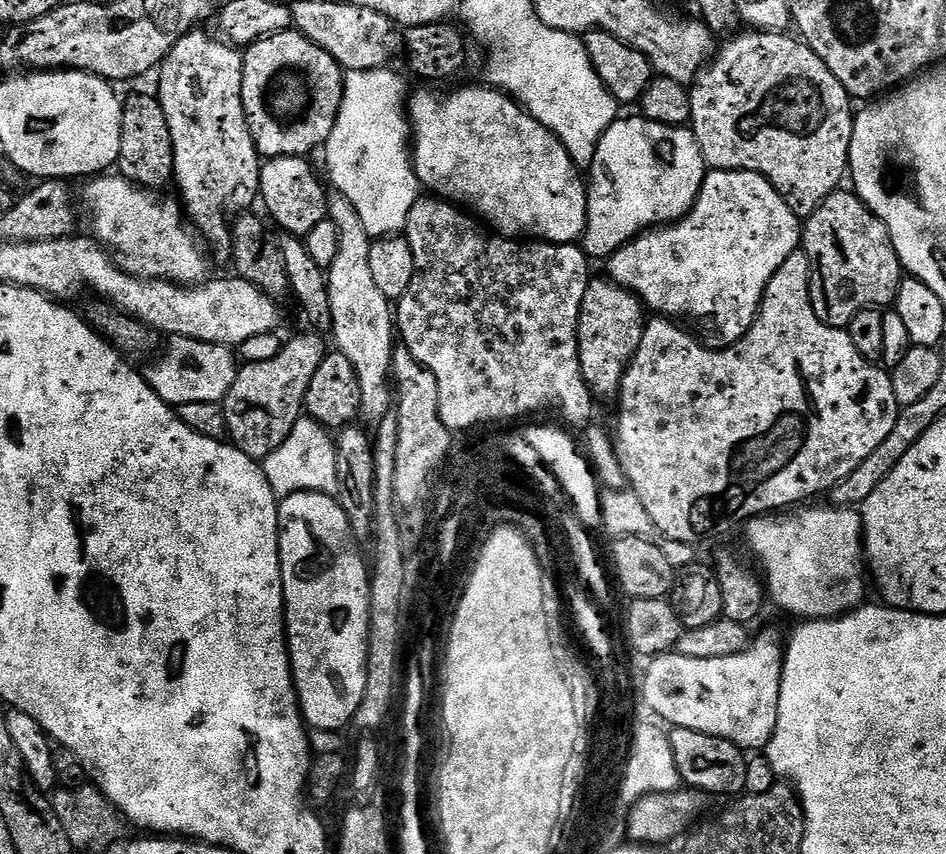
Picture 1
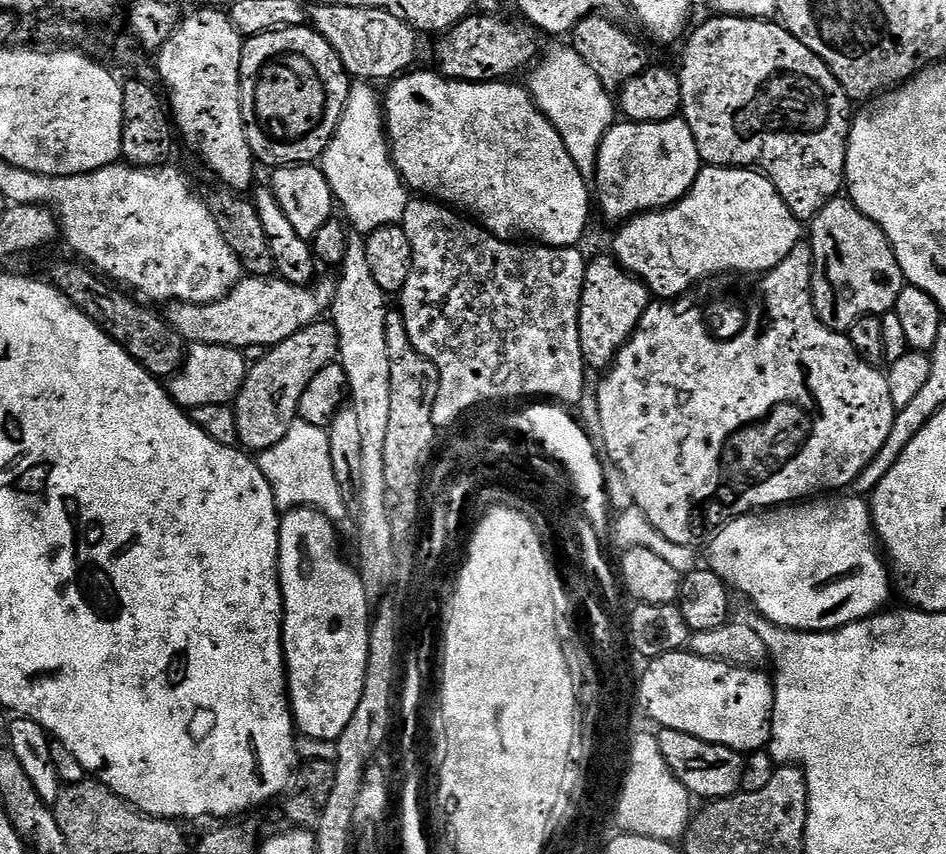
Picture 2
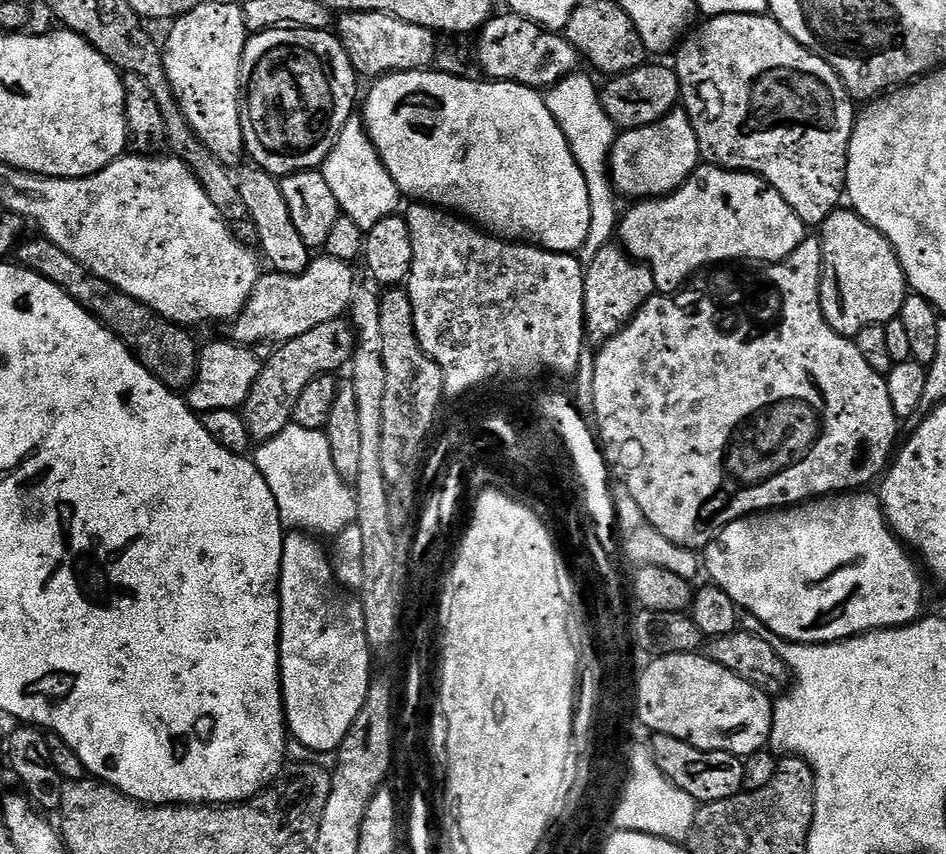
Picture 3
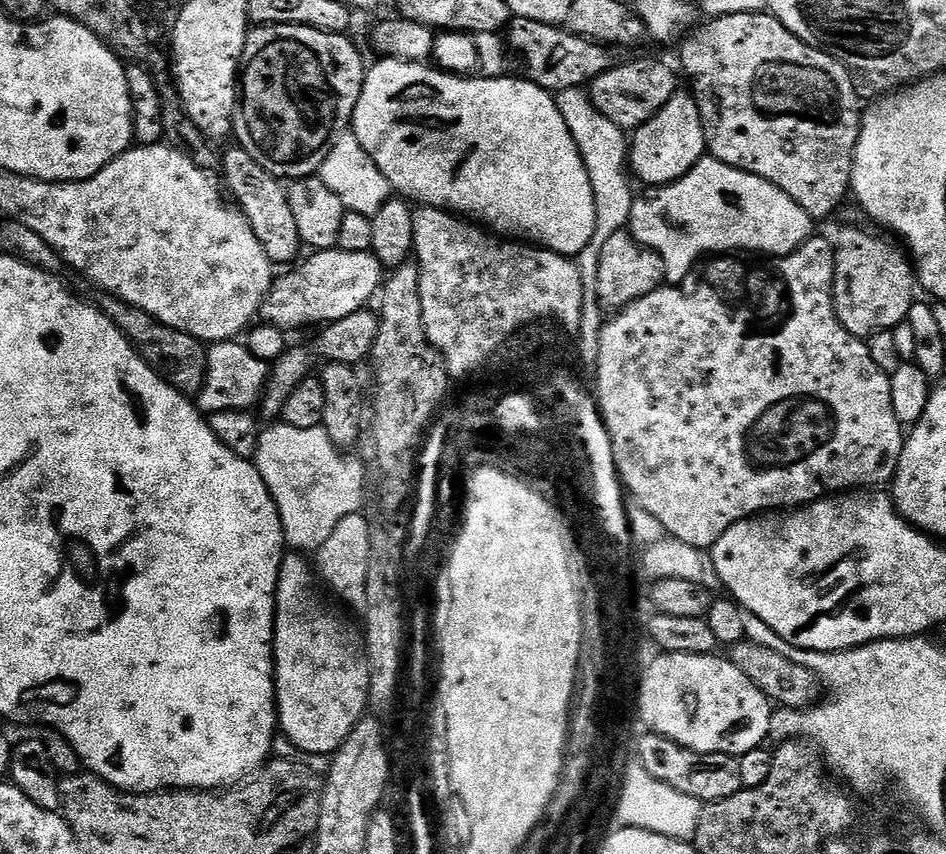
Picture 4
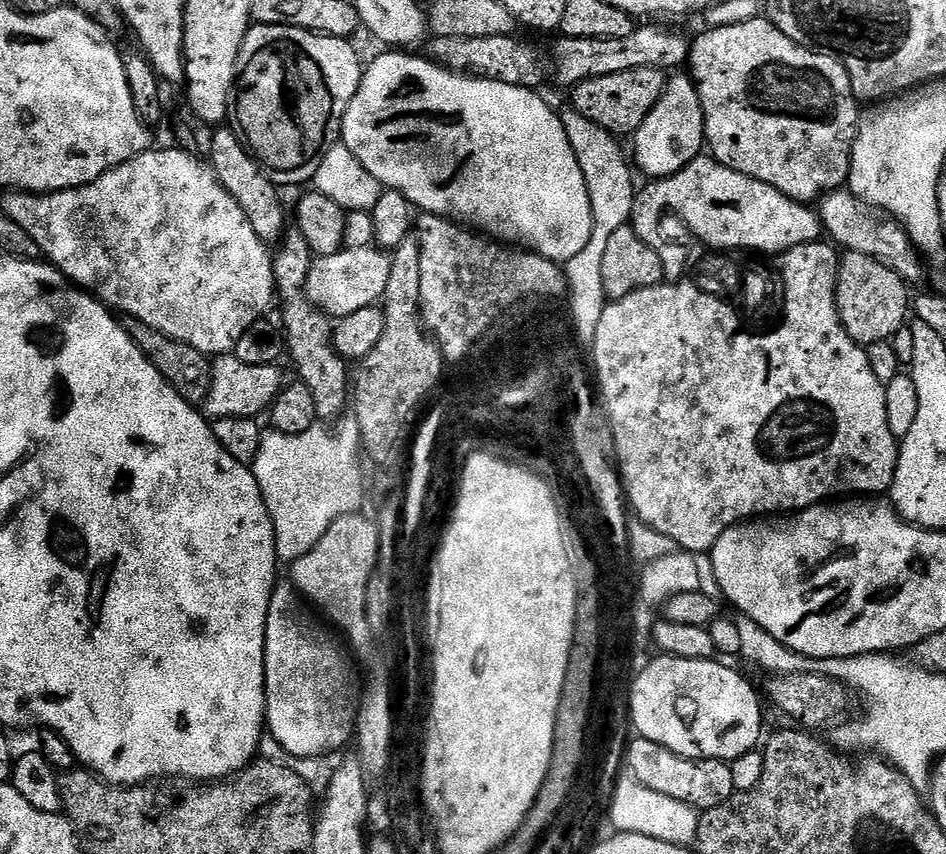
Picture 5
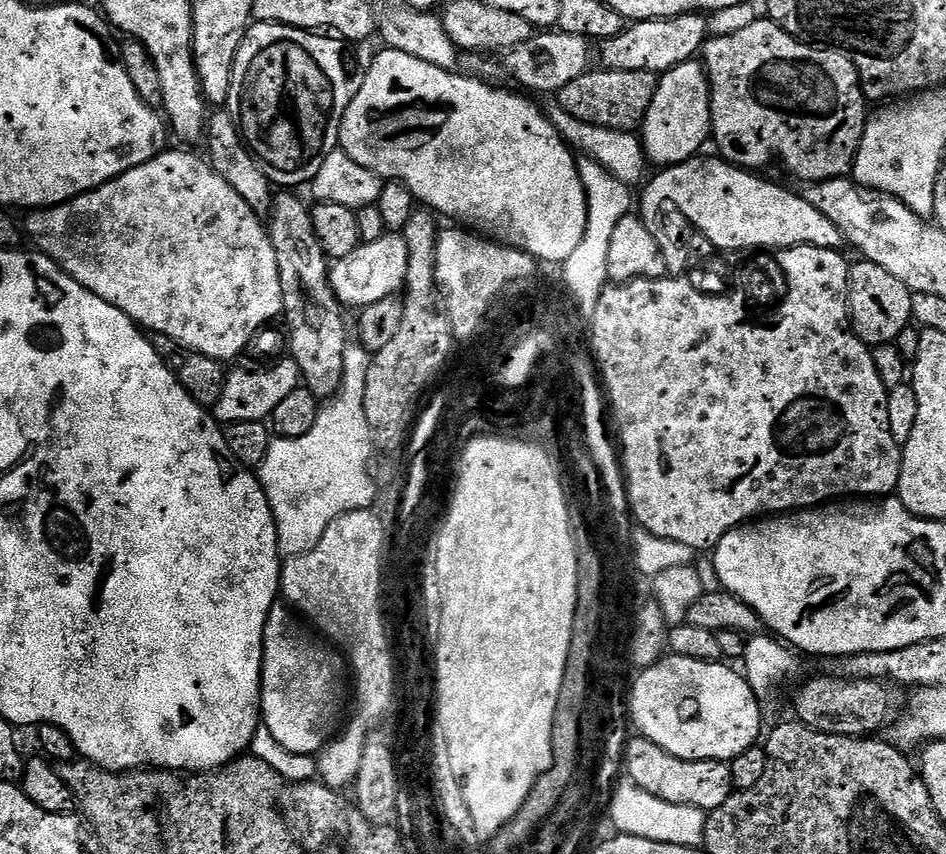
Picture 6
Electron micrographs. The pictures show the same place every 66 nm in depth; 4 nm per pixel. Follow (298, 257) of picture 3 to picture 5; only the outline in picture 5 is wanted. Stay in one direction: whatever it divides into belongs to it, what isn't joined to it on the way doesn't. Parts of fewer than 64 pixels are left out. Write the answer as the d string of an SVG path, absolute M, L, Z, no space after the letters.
M220 126L213 131L216 133L212 136L212 145L208 148L209 157L207 156L212 173L219 178L221 186L231 194L234 202L242 206L242 214L250 218L250 226L254 226L254 232L262 238L262 242L269 246L279 245L290 227L289 213L288 216L284 213L284 204L280 201L281 189L249 152L243 139L229 128Z

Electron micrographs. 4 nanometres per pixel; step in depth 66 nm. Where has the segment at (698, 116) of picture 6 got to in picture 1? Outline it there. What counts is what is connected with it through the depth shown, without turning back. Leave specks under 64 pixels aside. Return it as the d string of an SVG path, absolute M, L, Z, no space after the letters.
M635 114L629 120L618 118L602 134L594 162L586 172L588 190L588 221L584 227L582 247L589 258L613 256L623 244L628 244L641 232L671 224L691 210L704 184L706 165L698 142L687 127L671 128Z

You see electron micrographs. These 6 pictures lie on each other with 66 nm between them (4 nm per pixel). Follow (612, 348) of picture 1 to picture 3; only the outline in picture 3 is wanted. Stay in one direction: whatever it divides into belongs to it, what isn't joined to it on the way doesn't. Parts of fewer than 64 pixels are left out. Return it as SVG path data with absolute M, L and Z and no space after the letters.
M607 244L584 269L584 331L587 339L600 346L629 324L651 296L657 295L654 274L617 245Z

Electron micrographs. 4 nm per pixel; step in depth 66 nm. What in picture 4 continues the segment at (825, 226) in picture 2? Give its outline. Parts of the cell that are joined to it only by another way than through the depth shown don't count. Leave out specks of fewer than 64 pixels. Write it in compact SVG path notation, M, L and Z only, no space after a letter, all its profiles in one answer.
M844 228L834 236L834 247L836 261L832 279L832 305L840 325L852 336L867 338L873 332L887 332L905 323L914 303L912 291L917 291L918 288L913 265L903 255L900 257L898 253L891 252L882 241L875 240L870 233L855 232L852 228Z

